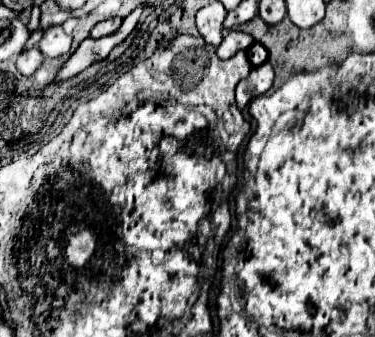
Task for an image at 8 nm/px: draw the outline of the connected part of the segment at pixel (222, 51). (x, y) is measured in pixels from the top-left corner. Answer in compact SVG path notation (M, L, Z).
M230 30L230 32L224 36L222 44L218 46L218 58L220 58L220 60L228 60L228 58L232 58L236 52L250 48L252 44L254 44L254 42L252 42L252 36L244 34L244 32Z

